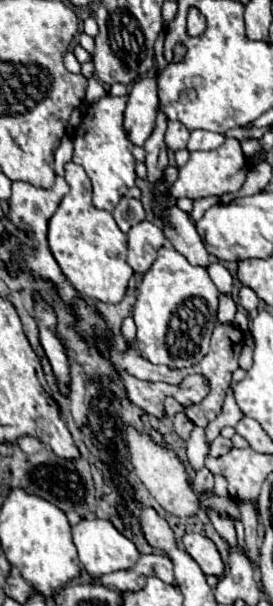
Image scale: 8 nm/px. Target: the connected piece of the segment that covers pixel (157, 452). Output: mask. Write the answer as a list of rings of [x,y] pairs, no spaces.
[[[129,427],[127,429],[127,447],[129,447],[129,453],[131,453],[131,463],[135,467],[135,473],[139,475],[143,485],[149,489],[149,493],[157,499],[157,503],[165,511],[169,511],[177,517],[189,517],[189,515],[195,515],[195,511],[199,507],[215,507],[217,511],[227,511],[227,513],[239,517],[239,511],[237,511],[237,507],[231,499],[223,499],[223,497],[217,497],[217,495],[207,495],[205,499],[201,499],[201,495],[189,485],[185,467],[175,457],[175,453],[171,449],[165,449],[165,447],[157,445],[149,435],[141,435],[139,431]]]

